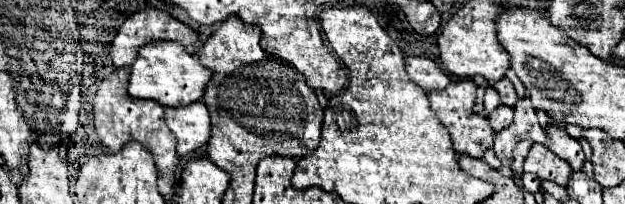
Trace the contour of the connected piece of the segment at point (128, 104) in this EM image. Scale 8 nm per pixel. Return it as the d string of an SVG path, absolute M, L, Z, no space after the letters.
M120 68L114 70L98 88L94 98L94 126L98 132L98 138L110 152L118 152L126 142L136 140L142 146L146 146L156 160L156 168L160 176L174 178L176 166L178 166L178 154L176 154L176 138L170 132L170 128L164 122L164 108L158 102L150 100L134 100L128 96L128 70Z

